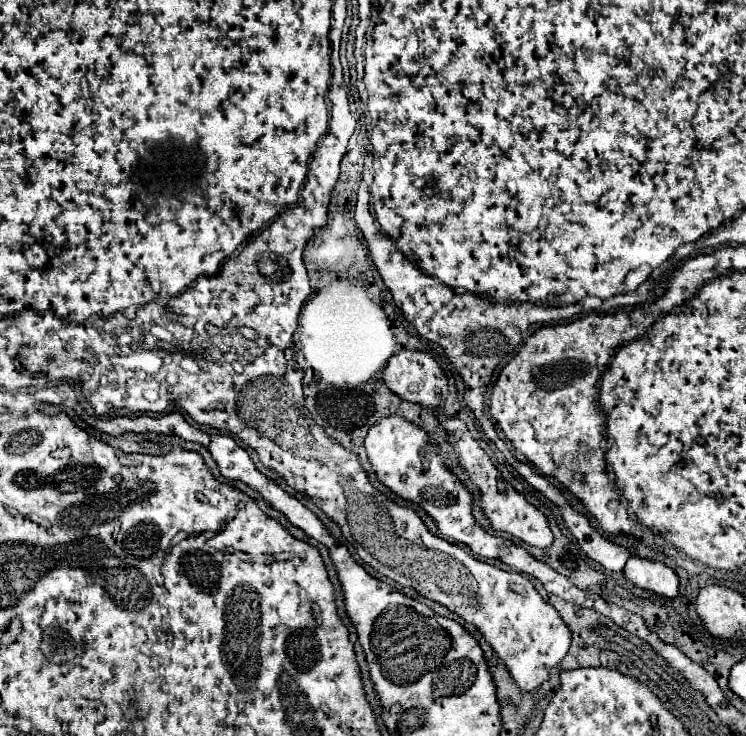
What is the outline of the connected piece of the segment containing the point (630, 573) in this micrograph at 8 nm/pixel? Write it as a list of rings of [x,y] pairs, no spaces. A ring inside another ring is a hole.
[[[636,556],[624,566],[624,578],[630,580],[634,586],[648,590],[660,598],[674,598],[678,592],[678,576],[672,568],[662,562],[648,562]]]

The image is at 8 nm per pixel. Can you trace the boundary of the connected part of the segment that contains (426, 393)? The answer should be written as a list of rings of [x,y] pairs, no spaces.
[[[402,350],[400,354],[392,356],[384,368],[384,384],[398,394],[402,400],[412,402],[412,404],[420,404],[428,410],[436,410],[442,406],[442,402],[448,396],[448,380],[442,372],[442,368],[438,366],[438,362],[426,354],[426,352],[418,352],[418,350]]]

